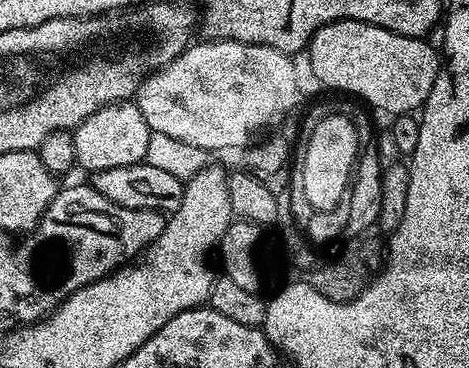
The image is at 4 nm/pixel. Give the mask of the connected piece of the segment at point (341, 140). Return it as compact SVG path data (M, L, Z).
M331 112L305 135L306 151L300 154L304 172L304 193L314 210L331 210L340 204L344 190L351 188L355 165L360 155L359 130L352 120L342 114Z

